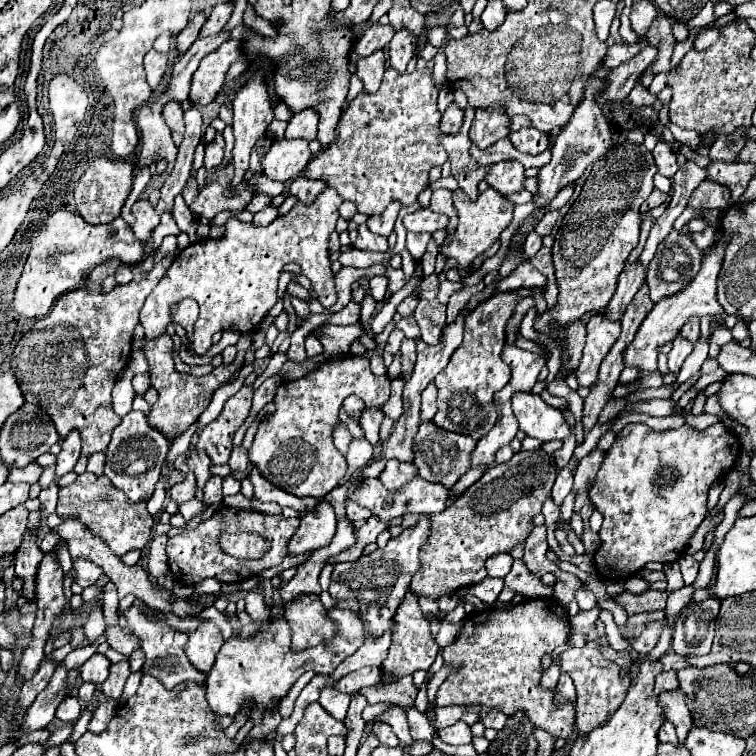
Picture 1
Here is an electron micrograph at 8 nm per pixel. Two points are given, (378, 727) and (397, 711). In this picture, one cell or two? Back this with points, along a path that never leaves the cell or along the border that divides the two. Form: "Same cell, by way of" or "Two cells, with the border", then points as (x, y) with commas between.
Two cells, with the border (374, 722), (379, 721), (388, 724), (393, 729), (393, 732), (397, 735), (397, 738), (399, 738), (399, 740), (401, 741), (401, 746)

